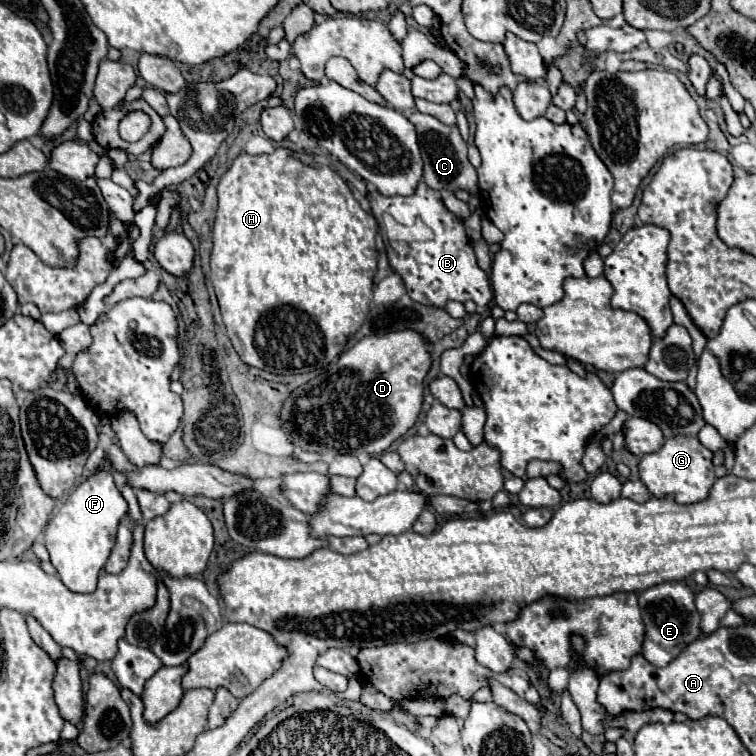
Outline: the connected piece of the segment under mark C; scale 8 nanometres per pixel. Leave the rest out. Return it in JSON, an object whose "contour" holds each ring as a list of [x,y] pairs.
{"contour":[[[412,111],[410,117],[412,125],[418,131],[418,143],[424,159],[424,183],[432,189],[466,189],[466,191],[478,191],[478,179],[476,179],[476,169],[470,165],[466,157],[466,143],[460,137],[460,131],[456,125],[444,125],[432,115]]]}

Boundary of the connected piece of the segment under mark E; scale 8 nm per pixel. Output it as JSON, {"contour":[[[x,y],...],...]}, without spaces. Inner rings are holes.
{"contour":[[[668,581],[642,591],[638,595],[638,607],[642,611],[642,621],[646,629],[642,655],[656,667],[668,665],[684,647],[688,647],[702,635],[700,615],[694,607],[694,593],[684,581]]]}

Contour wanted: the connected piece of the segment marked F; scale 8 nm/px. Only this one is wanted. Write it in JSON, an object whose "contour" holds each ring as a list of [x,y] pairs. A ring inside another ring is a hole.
{"contour":[[[104,457],[104,465],[86,477],[70,495],[48,523],[44,537],[50,561],[56,567],[62,583],[76,593],[94,593],[100,571],[114,547],[120,521],[128,515],[128,503],[116,487],[110,471],[110,461]]]}

